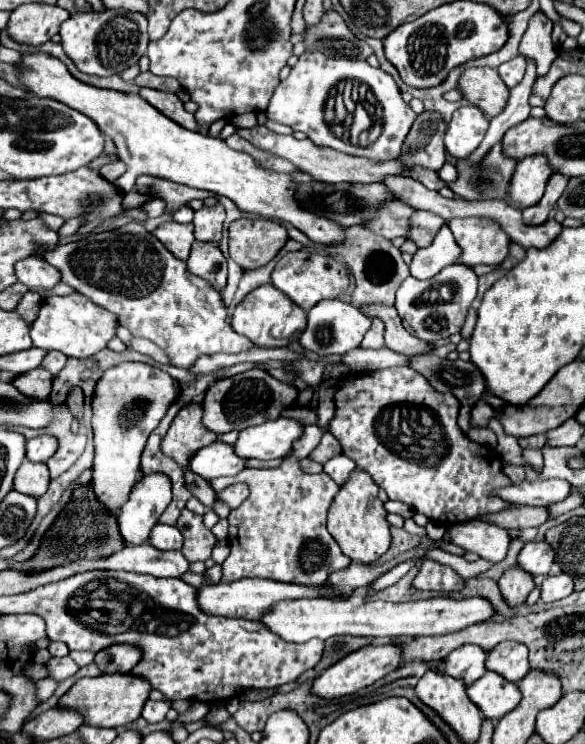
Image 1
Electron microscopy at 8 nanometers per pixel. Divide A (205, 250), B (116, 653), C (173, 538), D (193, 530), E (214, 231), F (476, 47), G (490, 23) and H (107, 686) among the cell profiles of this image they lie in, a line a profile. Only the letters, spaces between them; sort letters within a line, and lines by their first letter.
A
B
C
D
E
F G
H

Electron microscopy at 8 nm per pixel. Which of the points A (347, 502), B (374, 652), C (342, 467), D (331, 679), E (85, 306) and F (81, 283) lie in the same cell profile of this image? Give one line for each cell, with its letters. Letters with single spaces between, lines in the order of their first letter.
A
B D
C
E
F

